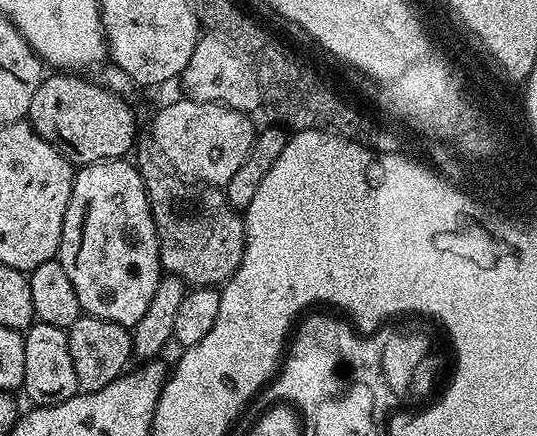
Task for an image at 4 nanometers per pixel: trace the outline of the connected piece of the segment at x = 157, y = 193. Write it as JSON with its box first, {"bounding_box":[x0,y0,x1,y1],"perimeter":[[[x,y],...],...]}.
{"bounding_box":[139,158,245,289],"perimeter":[[[156,158],[154,159],[147,160],[143,165],[140,164],[139,170],[147,189],[147,197],[155,221],[155,233],[159,237],[159,257],[161,258],[162,272],[179,277],[193,289],[220,288],[237,272],[243,261],[245,220],[242,212],[230,205],[220,186],[198,185],[196,182],[166,169]]]}

